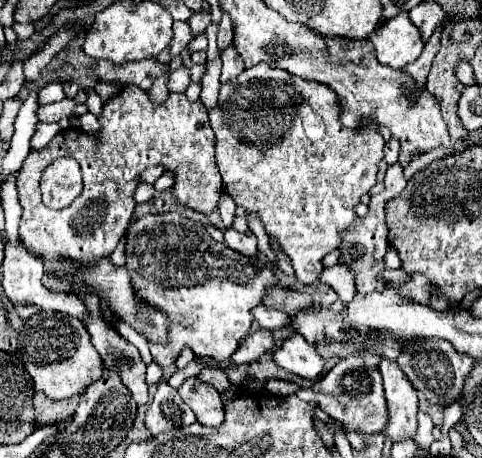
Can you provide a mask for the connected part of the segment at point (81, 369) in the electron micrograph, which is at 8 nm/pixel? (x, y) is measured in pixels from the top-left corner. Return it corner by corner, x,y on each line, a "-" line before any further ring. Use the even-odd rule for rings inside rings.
39,312
31,316
19,334
17,352
33,378
35,390
41,390
53,400
71,398
85,392
87,386
103,374
103,358
95,350
91,336
87,336
87,328
83,328
81,320
69,314

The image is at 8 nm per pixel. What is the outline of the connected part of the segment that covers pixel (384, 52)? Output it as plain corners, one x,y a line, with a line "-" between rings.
399,12
395,18
385,20
369,40
373,42
375,58
397,70
415,62
423,50
419,30
409,20
407,12

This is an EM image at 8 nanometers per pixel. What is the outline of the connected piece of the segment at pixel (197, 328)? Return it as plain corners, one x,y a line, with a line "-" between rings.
177,212
147,214
131,226
127,234
127,270
131,274
137,296
169,314
169,344
159,346
149,342
153,360
161,368
171,366
183,346
191,346
195,356
211,356
217,362
227,362
227,368
237,368
237,364
231,362
231,356
237,350
239,342
249,334
253,322
251,308
255,308
267,294
267,290
277,284
277,276
273,274
273,270
259,258
239,256
225,244
215,242
207,234
203,224

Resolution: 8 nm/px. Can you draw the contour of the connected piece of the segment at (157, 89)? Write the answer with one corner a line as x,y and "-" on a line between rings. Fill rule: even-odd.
161,76
149,88
149,96
151,96
153,102
163,102
163,100
167,100
167,94
169,94
169,90
167,90
167,76

